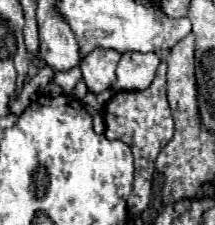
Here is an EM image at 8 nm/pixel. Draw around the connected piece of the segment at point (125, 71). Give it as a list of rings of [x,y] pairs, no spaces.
[[[124,53],[116,67],[112,91],[144,91],[158,69],[160,59],[154,53]]]

